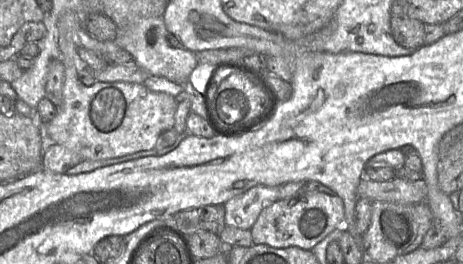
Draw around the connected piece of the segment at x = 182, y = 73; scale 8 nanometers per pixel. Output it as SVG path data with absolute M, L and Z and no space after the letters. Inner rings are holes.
M164 16L139 18L126 28L118 28L115 43L131 54L137 66L146 71L150 76L144 85L153 92L167 93L173 97L179 95L185 84L199 64L196 54L181 48L174 48L168 42L169 32L166 28Z

